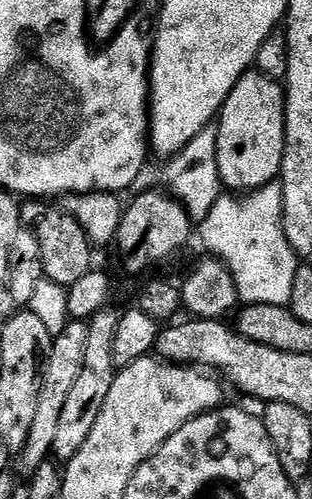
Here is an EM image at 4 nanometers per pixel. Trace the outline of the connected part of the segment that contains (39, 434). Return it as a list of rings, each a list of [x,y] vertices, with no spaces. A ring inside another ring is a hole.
[[[72,320],[61,330],[53,342],[53,354],[49,354],[49,362],[45,366],[45,378],[41,386],[41,398],[37,402],[37,414],[33,418],[33,426],[29,430],[29,438],[21,453],[21,464],[28,470],[34,470],[48,463],[53,446],[53,437],[57,435],[57,422],[61,419],[61,409],[65,406],[69,389],[81,375],[81,366],[85,362],[85,341],[89,338],[87,324],[82,320]]]

